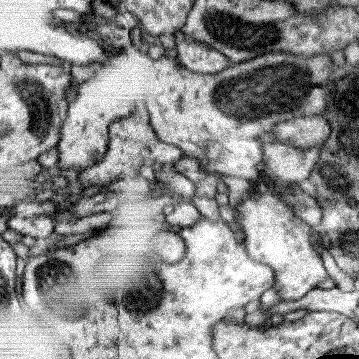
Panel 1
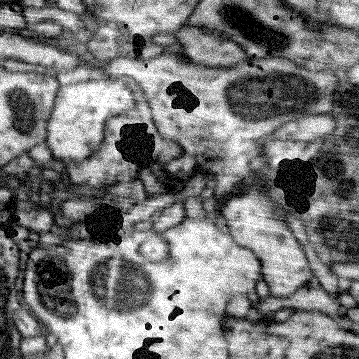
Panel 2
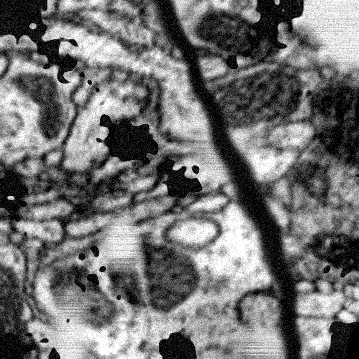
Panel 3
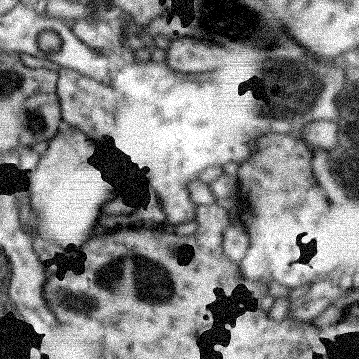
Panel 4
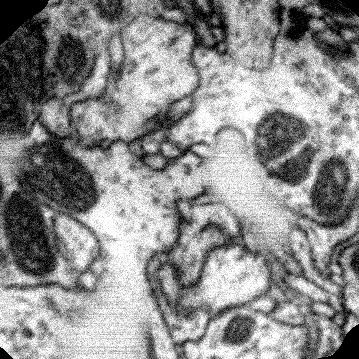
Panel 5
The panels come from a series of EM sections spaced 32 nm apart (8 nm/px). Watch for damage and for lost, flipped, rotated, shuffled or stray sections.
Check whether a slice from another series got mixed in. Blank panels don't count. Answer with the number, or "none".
none

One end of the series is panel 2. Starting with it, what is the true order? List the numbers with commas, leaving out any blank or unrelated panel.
2, 1, 3, 5, 4

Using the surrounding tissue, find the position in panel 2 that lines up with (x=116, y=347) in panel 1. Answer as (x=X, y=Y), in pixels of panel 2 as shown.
(x=105, y=344)

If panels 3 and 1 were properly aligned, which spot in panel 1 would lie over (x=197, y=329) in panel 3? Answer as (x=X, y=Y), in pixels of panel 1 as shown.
(x=164, y=343)

